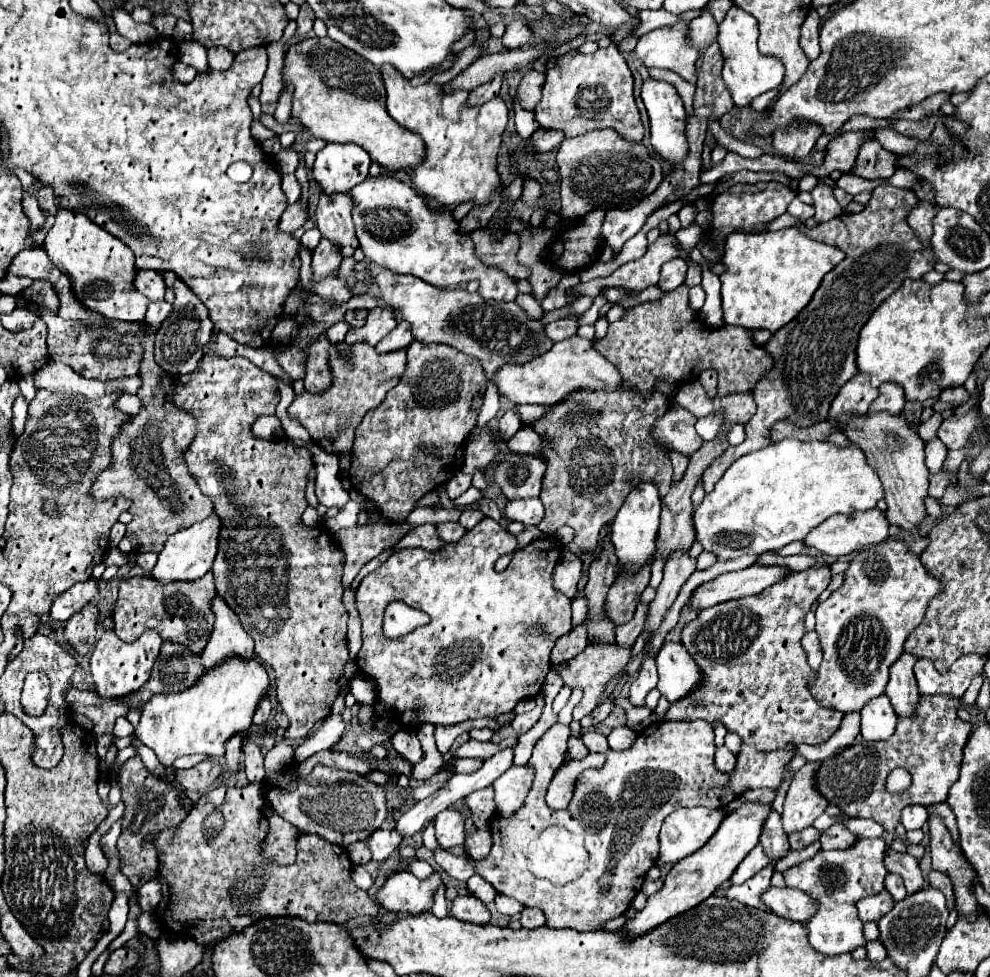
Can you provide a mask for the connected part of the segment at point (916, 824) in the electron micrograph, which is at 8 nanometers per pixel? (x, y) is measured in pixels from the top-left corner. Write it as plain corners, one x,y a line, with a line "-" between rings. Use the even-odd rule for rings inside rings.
906,806
902,810
902,826
906,830
918,830
924,826
924,822
928,820
928,812
926,806

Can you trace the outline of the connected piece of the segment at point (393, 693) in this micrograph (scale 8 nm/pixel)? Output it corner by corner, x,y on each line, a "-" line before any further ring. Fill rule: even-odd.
482,518
458,542
454,542
454,544
452,542
444,542
444,546
440,550
436,550
436,552
428,552
424,548
406,548
406,550
394,552
378,570
368,574
360,582
358,592
356,592
356,606
358,606
360,618
362,618
362,648
358,652
358,666
360,667
360,672
364,672
366,676
370,676
376,682
376,686
378,686
378,700
392,708
396,720
404,728
412,730
412,728
420,728
422,724
452,726
452,724
462,724
462,722
478,720
478,718
494,718
494,716
498,716
502,712
512,710
518,704
518,700
532,698
532,696
540,694
540,686
542,686
542,682
544,682
544,678
546,678
546,674
550,670
550,650
552,650
554,642
562,634
572,630
572,626
570,626
570,604
568,604
568,610
566,610
566,596
562,592
554,590
554,586
552,586
552,570
554,570
556,562
560,560
560,548
562,548
562,544
560,544
560,540
556,536
546,536
546,538
530,542
524,548
518,548
516,536
512,536
508,530
502,530
496,520
-
504,554
510,554
512,560
510,560
510,564
508,564
508,568
504,572
496,572
494,564
-
392,600
400,600
400,602
406,602
412,608
424,610
430,616
430,622
426,626
420,626
420,628
412,630
404,638
396,638
396,640
384,638
384,634
382,634
382,614
384,614
386,604
392,602
-
530,626
546,626
546,628
542,632
530,632

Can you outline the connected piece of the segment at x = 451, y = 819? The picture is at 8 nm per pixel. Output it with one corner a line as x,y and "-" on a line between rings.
448,808
448,810
440,812
434,818
434,826
436,826
438,844
442,848
452,848
452,846
464,844
466,828
464,828
464,816
462,816
460,810

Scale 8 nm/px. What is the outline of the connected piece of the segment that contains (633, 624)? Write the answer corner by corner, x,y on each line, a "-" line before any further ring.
638,604
636,612
634,612
634,618
622,626
616,628
616,644
620,648
632,648
636,638
640,636
642,632
642,626
644,626
644,612
646,612
646,606
644,604

